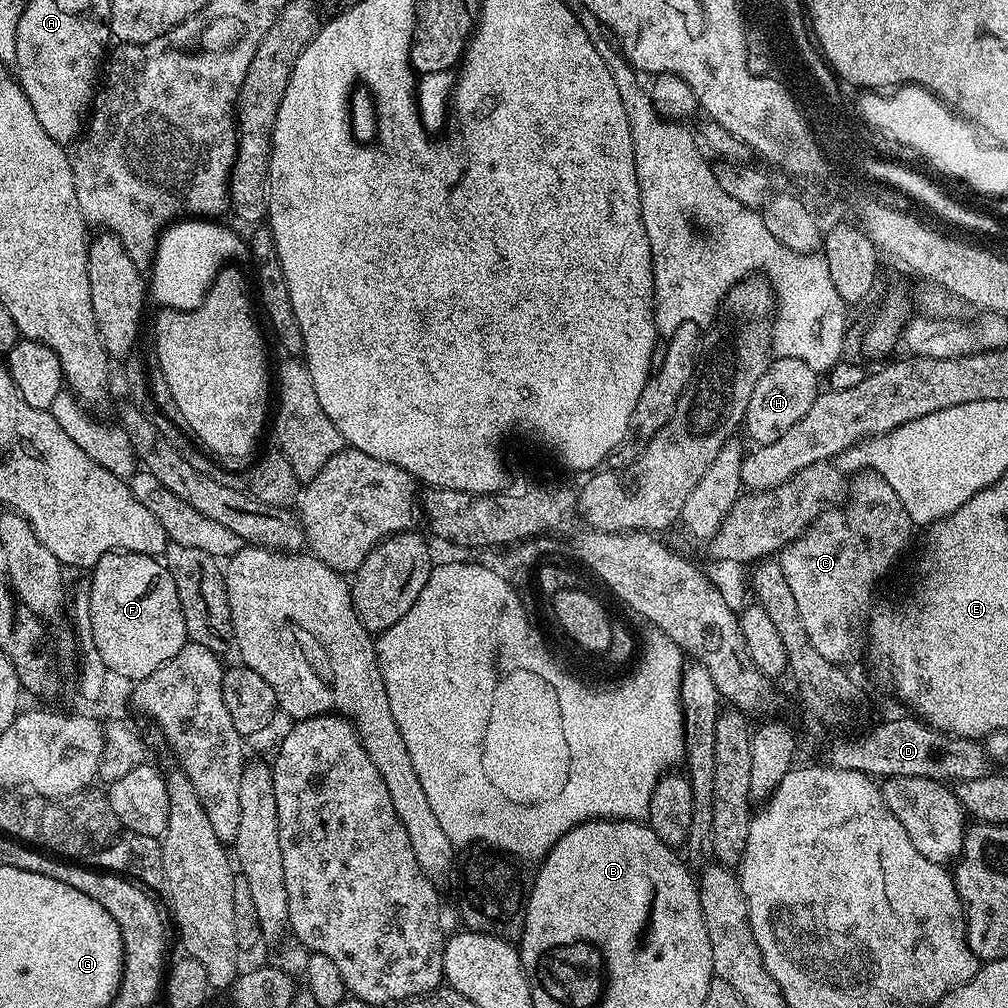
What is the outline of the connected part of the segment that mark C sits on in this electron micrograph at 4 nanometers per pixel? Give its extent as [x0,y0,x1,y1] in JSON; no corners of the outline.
[778,470,914,666]

